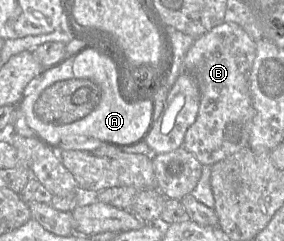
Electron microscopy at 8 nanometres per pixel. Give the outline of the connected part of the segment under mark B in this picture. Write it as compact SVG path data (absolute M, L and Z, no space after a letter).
M224 22L194 40L184 58L184 72L192 74L198 83L201 99L195 122L185 134L183 147L203 165L211 167L245 147L249 138L255 109L250 93L250 73L256 57L256 42L234 22Z

